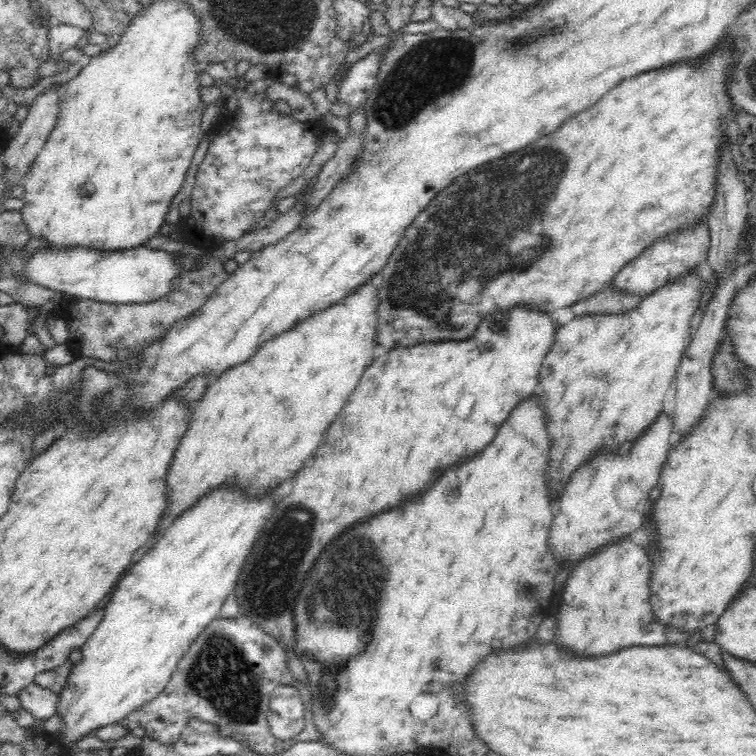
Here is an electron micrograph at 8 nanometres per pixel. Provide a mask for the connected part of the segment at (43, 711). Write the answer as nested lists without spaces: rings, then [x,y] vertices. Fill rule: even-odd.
[[[33,682],[25,687],[18,697],[21,708],[32,714],[38,723],[57,714],[59,696],[52,691],[36,686]]]

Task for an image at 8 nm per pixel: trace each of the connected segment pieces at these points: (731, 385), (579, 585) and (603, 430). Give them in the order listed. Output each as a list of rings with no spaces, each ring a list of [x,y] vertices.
[[[728,335],[719,342],[709,369],[715,396],[734,396],[748,390],[748,379],[742,373],[748,366],[736,355]]]
[[[622,535],[618,541],[598,547],[586,558],[576,561],[570,570],[562,590],[562,605],[557,614],[557,632],[554,640],[560,647],[576,652],[576,655],[598,656],[616,652],[626,647],[689,645],[693,636],[686,631],[656,620],[650,602],[652,560],[645,546],[634,543],[628,535]]]
[[[702,267],[688,269],[680,277],[639,297],[639,303],[620,314],[586,314],[575,316],[555,332],[554,344],[548,351],[539,374],[540,403],[548,414],[552,432],[552,468],[548,470],[550,488],[562,490],[568,474],[584,460],[603,452],[618,451],[652,424],[662,411],[662,402],[674,380],[682,355],[692,337],[693,327],[701,312],[702,292],[707,272]]]

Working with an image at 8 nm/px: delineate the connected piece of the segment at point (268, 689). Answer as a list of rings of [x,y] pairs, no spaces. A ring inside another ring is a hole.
[[[239,614],[235,618],[220,616],[212,620],[182,655],[164,690],[117,724],[128,732],[137,727],[144,728],[145,736],[163,744],[174,744],[180,740],[183,729],[195,718],[243,734],[254,752],[273,755],[288,750],[298,742],[321,740],[311,709],[309,688],[291,674],[283,645],[252,619]],[[286,686],[298,690],[301,695],[305,707],[305,726],[293,739],[278,740],[271,732],[267,713],[274,690]]]

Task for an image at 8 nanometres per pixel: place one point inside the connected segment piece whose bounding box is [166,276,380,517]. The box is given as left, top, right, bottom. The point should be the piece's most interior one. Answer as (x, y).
(256, 422)

